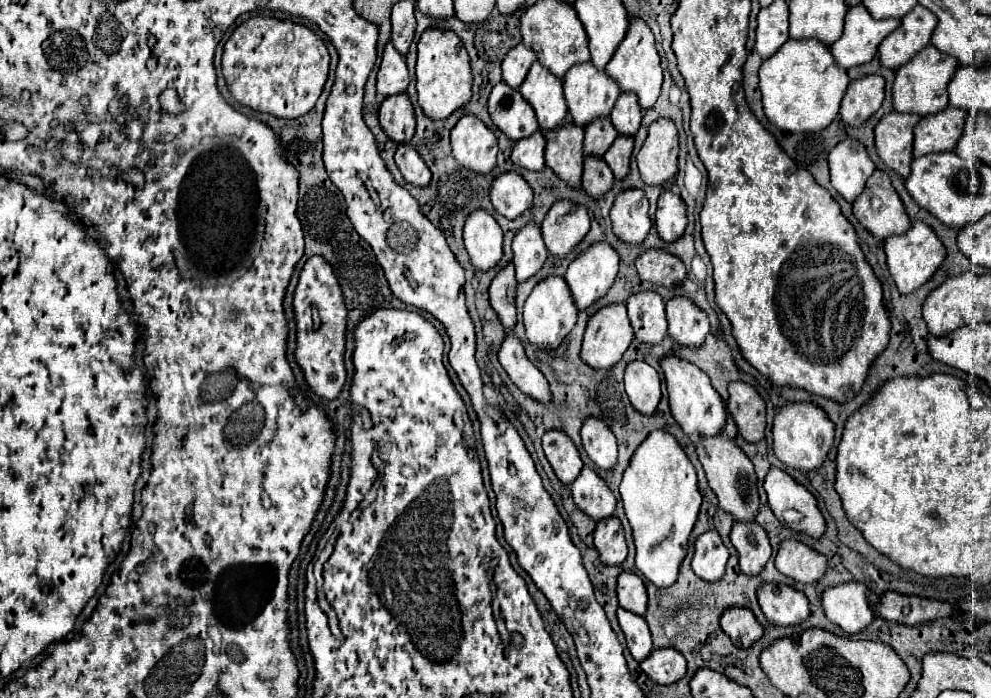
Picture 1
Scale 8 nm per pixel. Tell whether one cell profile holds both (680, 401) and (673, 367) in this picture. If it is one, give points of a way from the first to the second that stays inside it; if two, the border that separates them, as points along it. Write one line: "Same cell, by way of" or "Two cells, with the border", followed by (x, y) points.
Same cell, by way of (677, 383)

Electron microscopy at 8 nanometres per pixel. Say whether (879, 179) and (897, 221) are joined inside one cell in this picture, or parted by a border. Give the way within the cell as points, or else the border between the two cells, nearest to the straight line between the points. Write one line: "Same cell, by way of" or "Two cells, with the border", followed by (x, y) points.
Same cell, by way of (893, 212)

